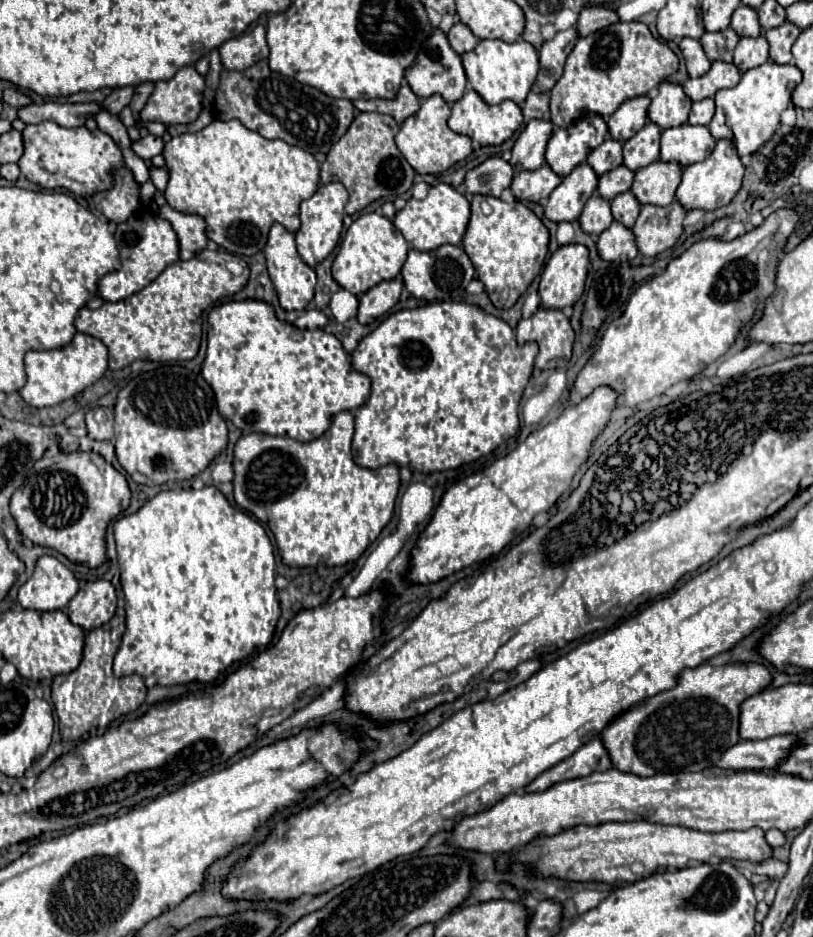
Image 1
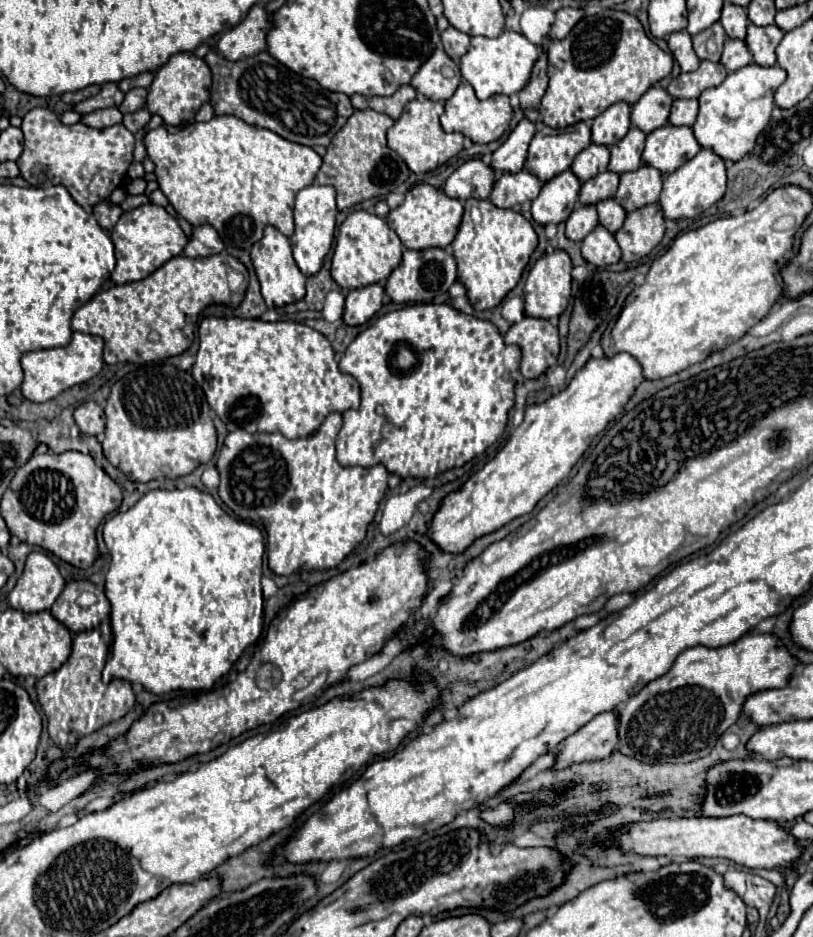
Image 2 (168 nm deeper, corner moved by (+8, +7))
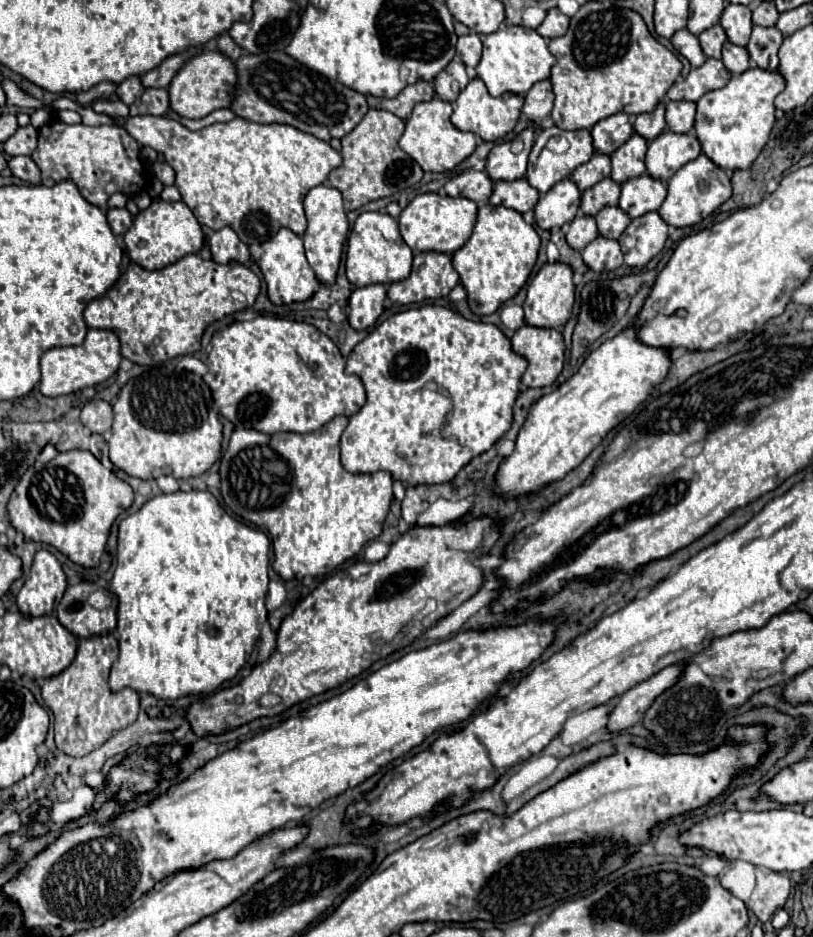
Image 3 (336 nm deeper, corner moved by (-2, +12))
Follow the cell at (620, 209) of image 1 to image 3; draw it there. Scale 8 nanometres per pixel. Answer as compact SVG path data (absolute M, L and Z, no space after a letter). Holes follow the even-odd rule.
M608 205L604 209L598 211L596 215L596 223L598 223L598 231L602 237L610 237L610 239L618 239L622 235L622 231L630 225L630 217L626 211L622 211L618 205Z

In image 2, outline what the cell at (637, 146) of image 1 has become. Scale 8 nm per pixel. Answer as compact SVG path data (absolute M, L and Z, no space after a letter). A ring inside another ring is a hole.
M630 128L628 134L610 148L612 156L608 162L608 172L614 174L624 174L624 172L632 172L640 168L640 156L644 150L644 140L646 134L638 128Z

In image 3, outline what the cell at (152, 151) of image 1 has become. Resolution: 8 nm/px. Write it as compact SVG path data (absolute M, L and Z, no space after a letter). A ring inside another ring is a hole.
M54 119L38 129L38 147L32 153L34 163L42 171L44 185L56 185L58 181L74 181L86 201L98 205L102 211L108 207L112 193L124 193L134 197L146 187L140 161L140 143L130 133L116 125L66 125Z

